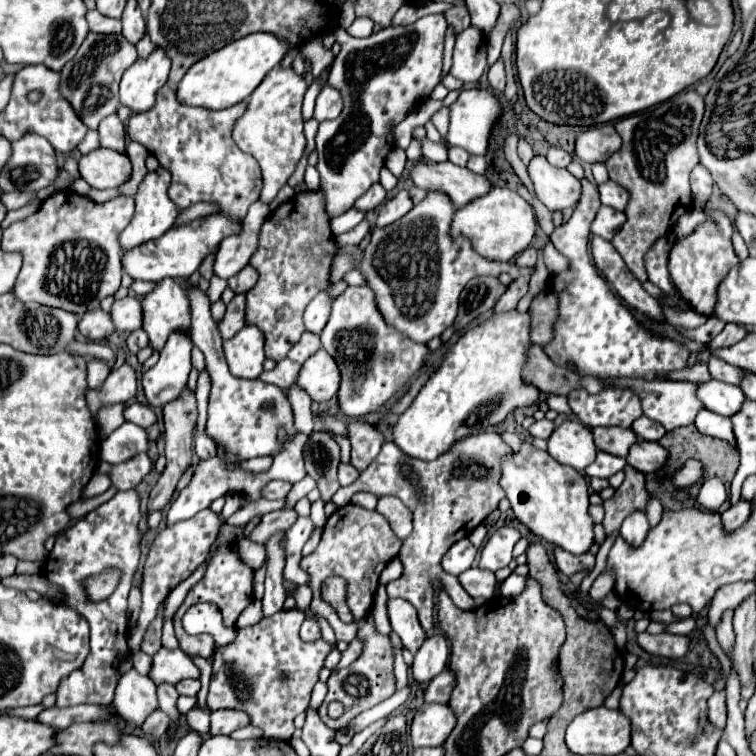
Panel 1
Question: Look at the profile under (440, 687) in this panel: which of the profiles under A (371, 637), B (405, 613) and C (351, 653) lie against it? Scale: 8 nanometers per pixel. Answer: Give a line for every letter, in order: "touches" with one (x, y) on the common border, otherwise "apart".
A: apart
B: apart
C: apart

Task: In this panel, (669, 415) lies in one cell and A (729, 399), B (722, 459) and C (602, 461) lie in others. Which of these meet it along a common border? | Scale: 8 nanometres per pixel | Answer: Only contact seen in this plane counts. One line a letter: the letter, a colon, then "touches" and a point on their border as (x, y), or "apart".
A: touches (697, 396)
B: touches (679, 426)
C: apart

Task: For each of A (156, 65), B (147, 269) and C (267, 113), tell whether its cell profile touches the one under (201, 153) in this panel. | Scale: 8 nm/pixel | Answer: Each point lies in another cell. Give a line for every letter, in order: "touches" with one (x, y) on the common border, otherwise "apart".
A: touches (154, 103)
B: touches (230, 216)
C: touches (247, 152)

